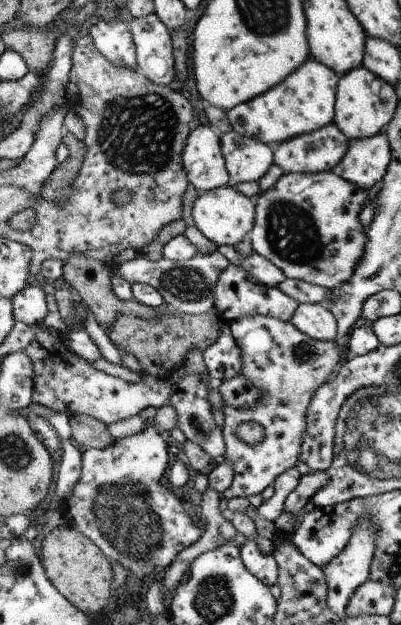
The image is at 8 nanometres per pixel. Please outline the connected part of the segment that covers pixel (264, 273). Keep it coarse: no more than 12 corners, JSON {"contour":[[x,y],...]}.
{"contour":[[234,246],[218,251],[230,264],[245,267],[255,282],[277,288],[286,275],[254,250],[242,257]]}

